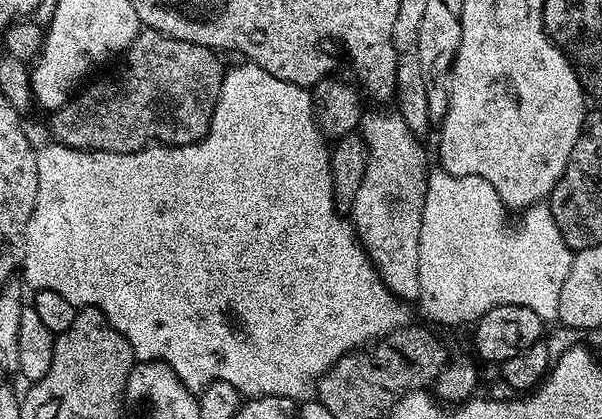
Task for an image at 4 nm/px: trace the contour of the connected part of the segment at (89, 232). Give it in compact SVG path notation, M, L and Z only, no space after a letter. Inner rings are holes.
M251 63L240 64L244 65L236 65L233 69L231 66L225 72L224 82L220 84L220 94L216 100L214 115L208 128L208 134L201 141L195 141L189 145L154 144L133 153L102 153L86 149L71 149L69 145L47 143L48 145L43 146L41 144L36 150L36 158L38 159L38 199L34 207L34 215L30 219L28 230L26 231L26 243L24 244L24 252L22 254L22 269L24 265L24 277L28 280L29 290L49 289L50 291L58 291L58 295L64 296L65 299L70 299L72 305L102 311L102 315L106 315L109 323L128 340L132 348L132 354L136 356L137 362L166 362L176 372L178 379L182 379L182 383L187 389L201 391L212 381L225 380L226 383L232 383L237 388L237 391L248 399L254 397L291 397L293 399L304 399L313 392L316 382L328 372L328 369L334 367L334 363L338 363L338 359L342 359L346 354L353 351L359 351L371 346L373 343L387 337L393 329L403 329L405 325L409 324L410 317L408 317L408 309L410 309L410 305L409 302L396 297L395 294L384 286L378 271L368 257L368 253L361 245L351 220L336 207L334 187L332 186L332 172L330 171L330 159L332 158L330 145L322 132L320 122L316 119L316 106L312 103L311 92L305 86L286 83L282 79L270 75L270 71L266 71L257 65ZM228 316L236 317L236 325L232 325L232 321Z

